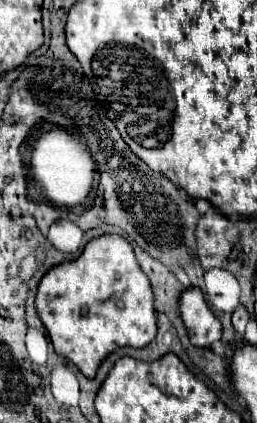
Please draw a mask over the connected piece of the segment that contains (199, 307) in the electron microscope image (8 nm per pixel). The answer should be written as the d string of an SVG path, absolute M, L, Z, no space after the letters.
M184 289L178 297L178 313L184 321L184 327L190 333L190 341L196 347L210 347L222 337L222 325L218 317L206 305L206 299L200 289Z

